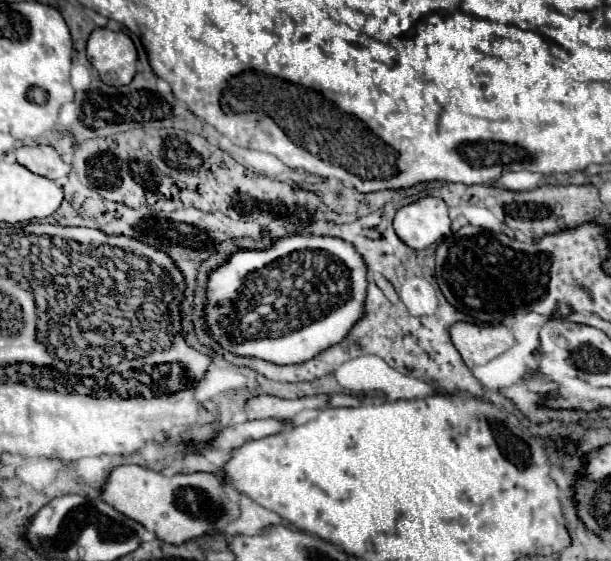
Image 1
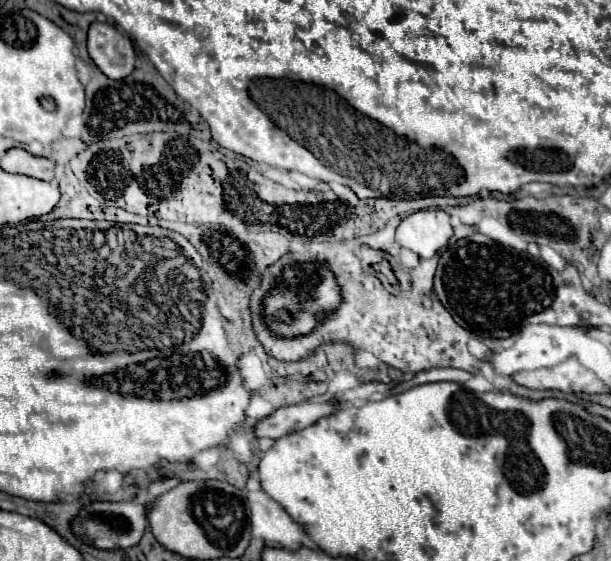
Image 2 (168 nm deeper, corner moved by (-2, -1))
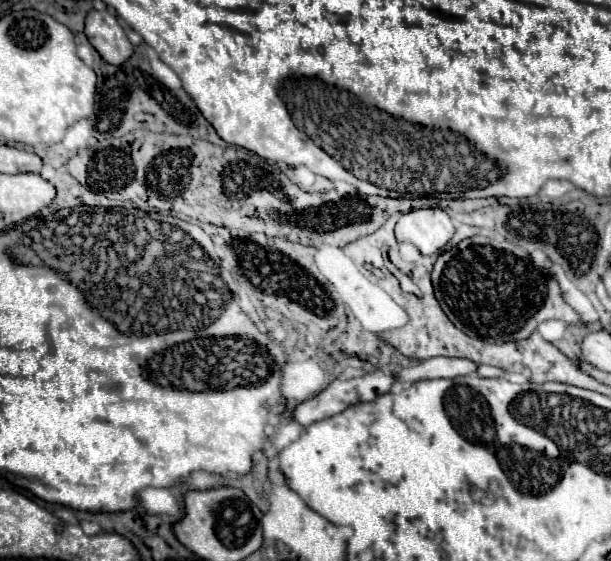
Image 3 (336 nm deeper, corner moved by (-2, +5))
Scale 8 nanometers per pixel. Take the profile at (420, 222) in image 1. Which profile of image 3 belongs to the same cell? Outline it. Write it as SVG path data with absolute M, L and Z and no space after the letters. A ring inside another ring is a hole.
M414 209L396 223L396 239L416 245L422 255L442 253L452 235L452 219L442 209Z

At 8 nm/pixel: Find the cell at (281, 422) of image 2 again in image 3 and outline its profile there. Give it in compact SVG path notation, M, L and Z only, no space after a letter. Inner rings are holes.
M374 371L350 381L334 379L324 391L298 403L292 411L292 419L300 425L310 425L328 419L336 413L342 413L350 405L362 401L374 401L378 395L388 393L392 383L394 375L386 375L382 371Z

